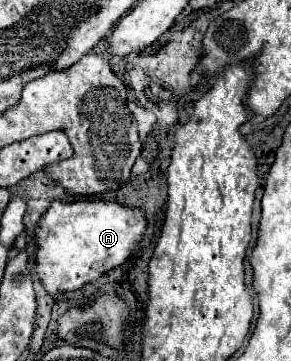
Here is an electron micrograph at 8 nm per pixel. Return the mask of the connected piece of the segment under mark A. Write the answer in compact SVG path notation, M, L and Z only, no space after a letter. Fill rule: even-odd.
M55 200L39 218L35 230L35 270L41 286L55 296L59 292L79 290L87 282L97 280L129 258L131 250L141 242L145 226L147 222L139 208L127 208L103 200Z

